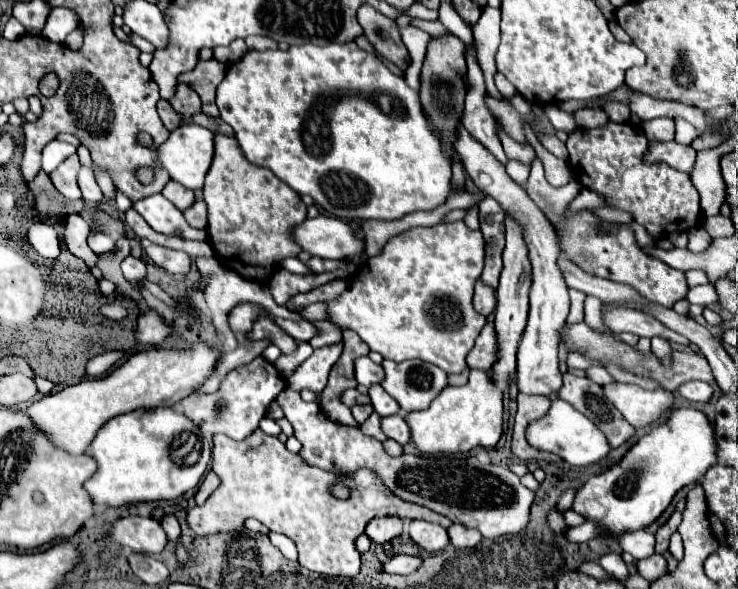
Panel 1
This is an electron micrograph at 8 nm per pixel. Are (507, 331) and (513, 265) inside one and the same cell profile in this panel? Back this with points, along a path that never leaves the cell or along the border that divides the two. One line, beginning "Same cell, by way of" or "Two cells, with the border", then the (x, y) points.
Same cell, by way of (505, 329)

